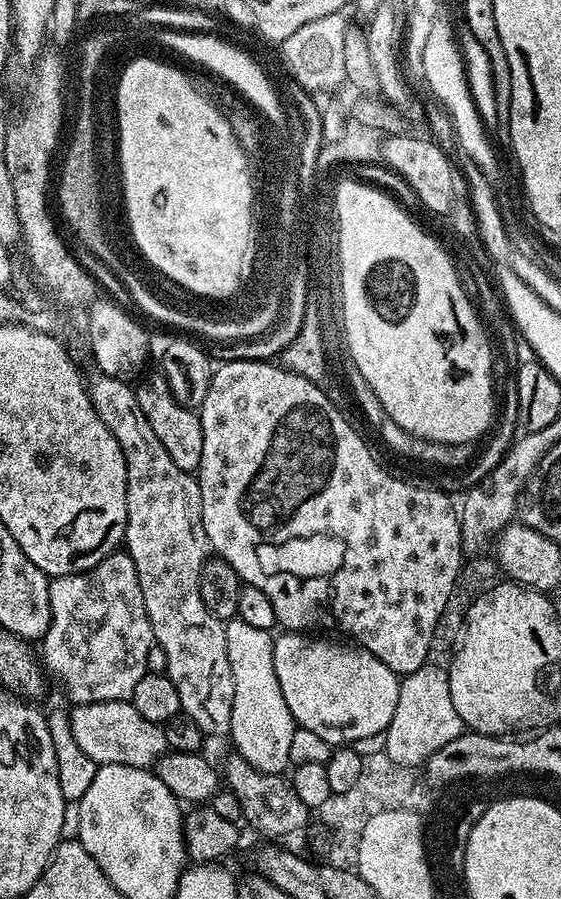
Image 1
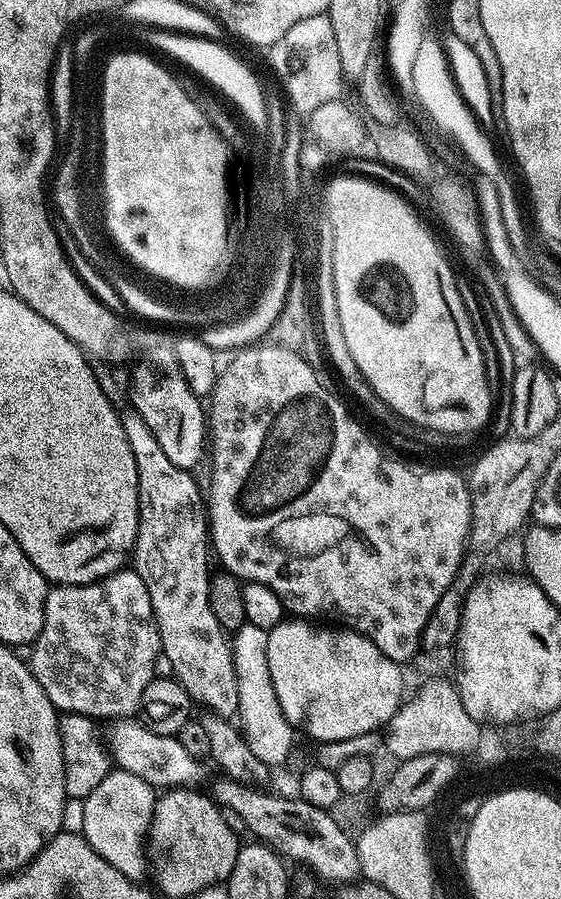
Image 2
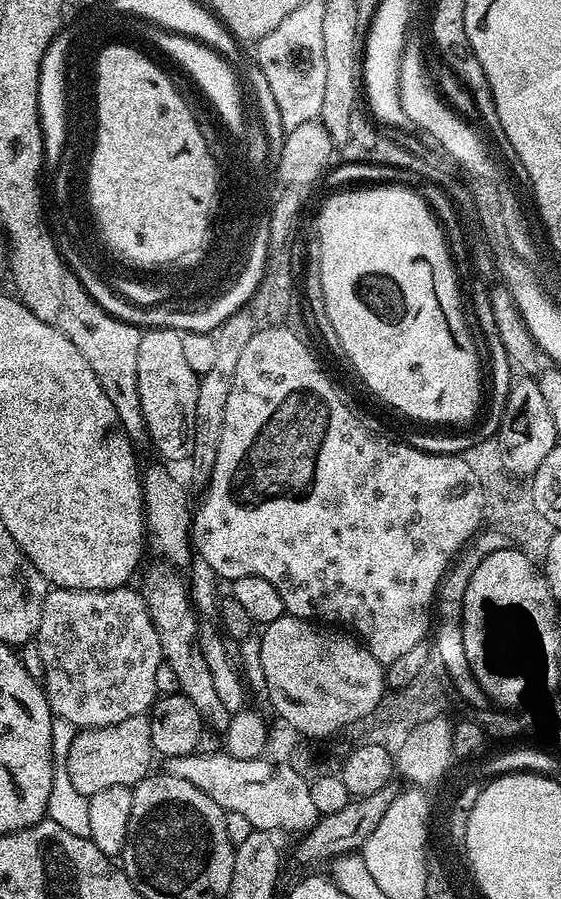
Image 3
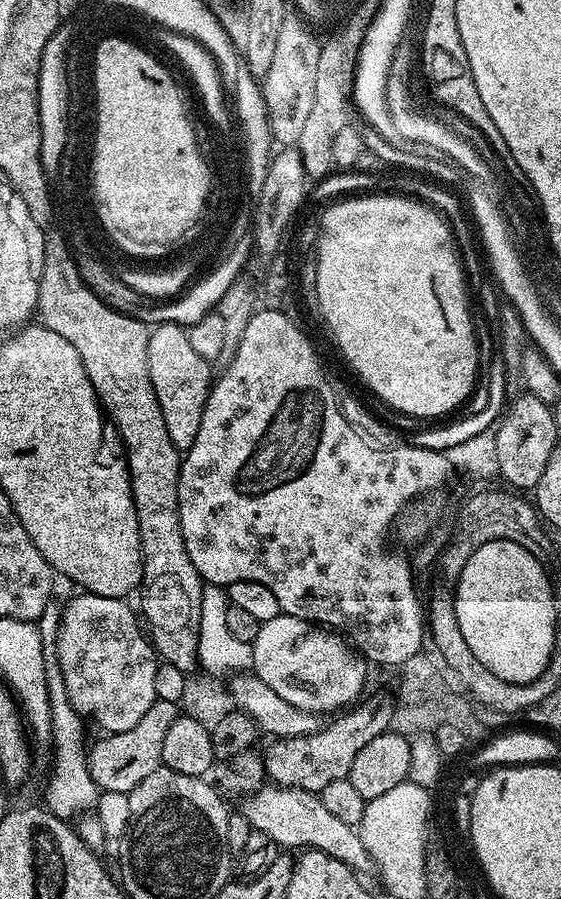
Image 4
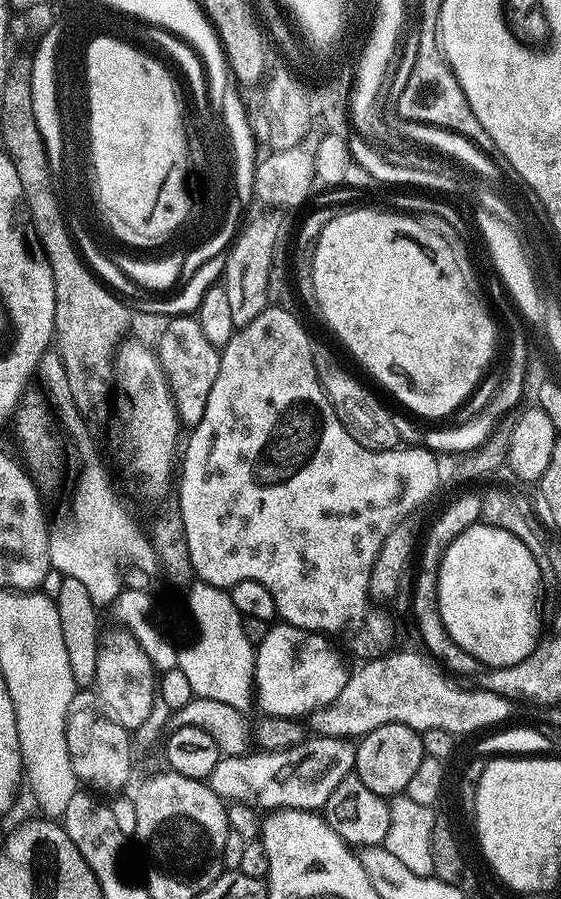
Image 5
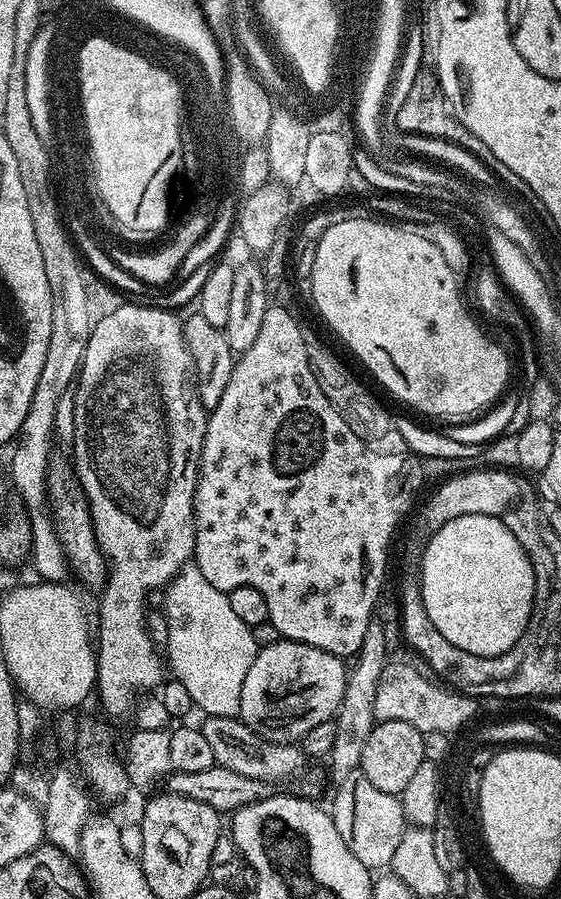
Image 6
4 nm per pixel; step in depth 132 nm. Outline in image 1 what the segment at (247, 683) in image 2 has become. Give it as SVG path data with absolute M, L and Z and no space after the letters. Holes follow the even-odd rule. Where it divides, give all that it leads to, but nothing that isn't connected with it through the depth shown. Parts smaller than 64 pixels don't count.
M239 618L227 621L224 629L226 654L230 654L230 670L234 674L230 741L236 747L233 748L235 755L246 758L246 762L259 772L283 773L289 767L288 759L292 756L292 743L296 740L298 725L286 706L286 698L282 698L278 674L274 674L273 633L257 630Z

